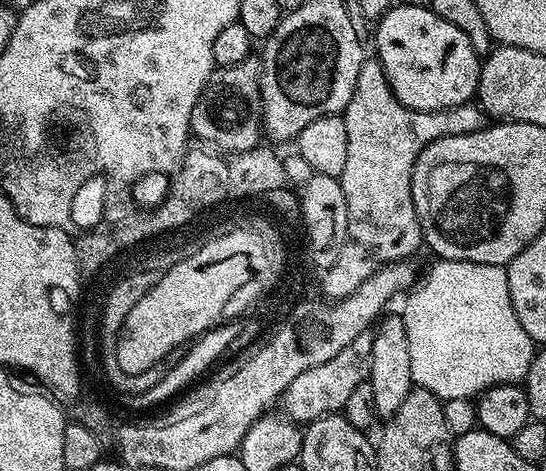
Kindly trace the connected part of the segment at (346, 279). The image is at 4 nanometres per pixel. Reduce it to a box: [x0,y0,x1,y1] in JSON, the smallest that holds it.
[322,57,485,300]

